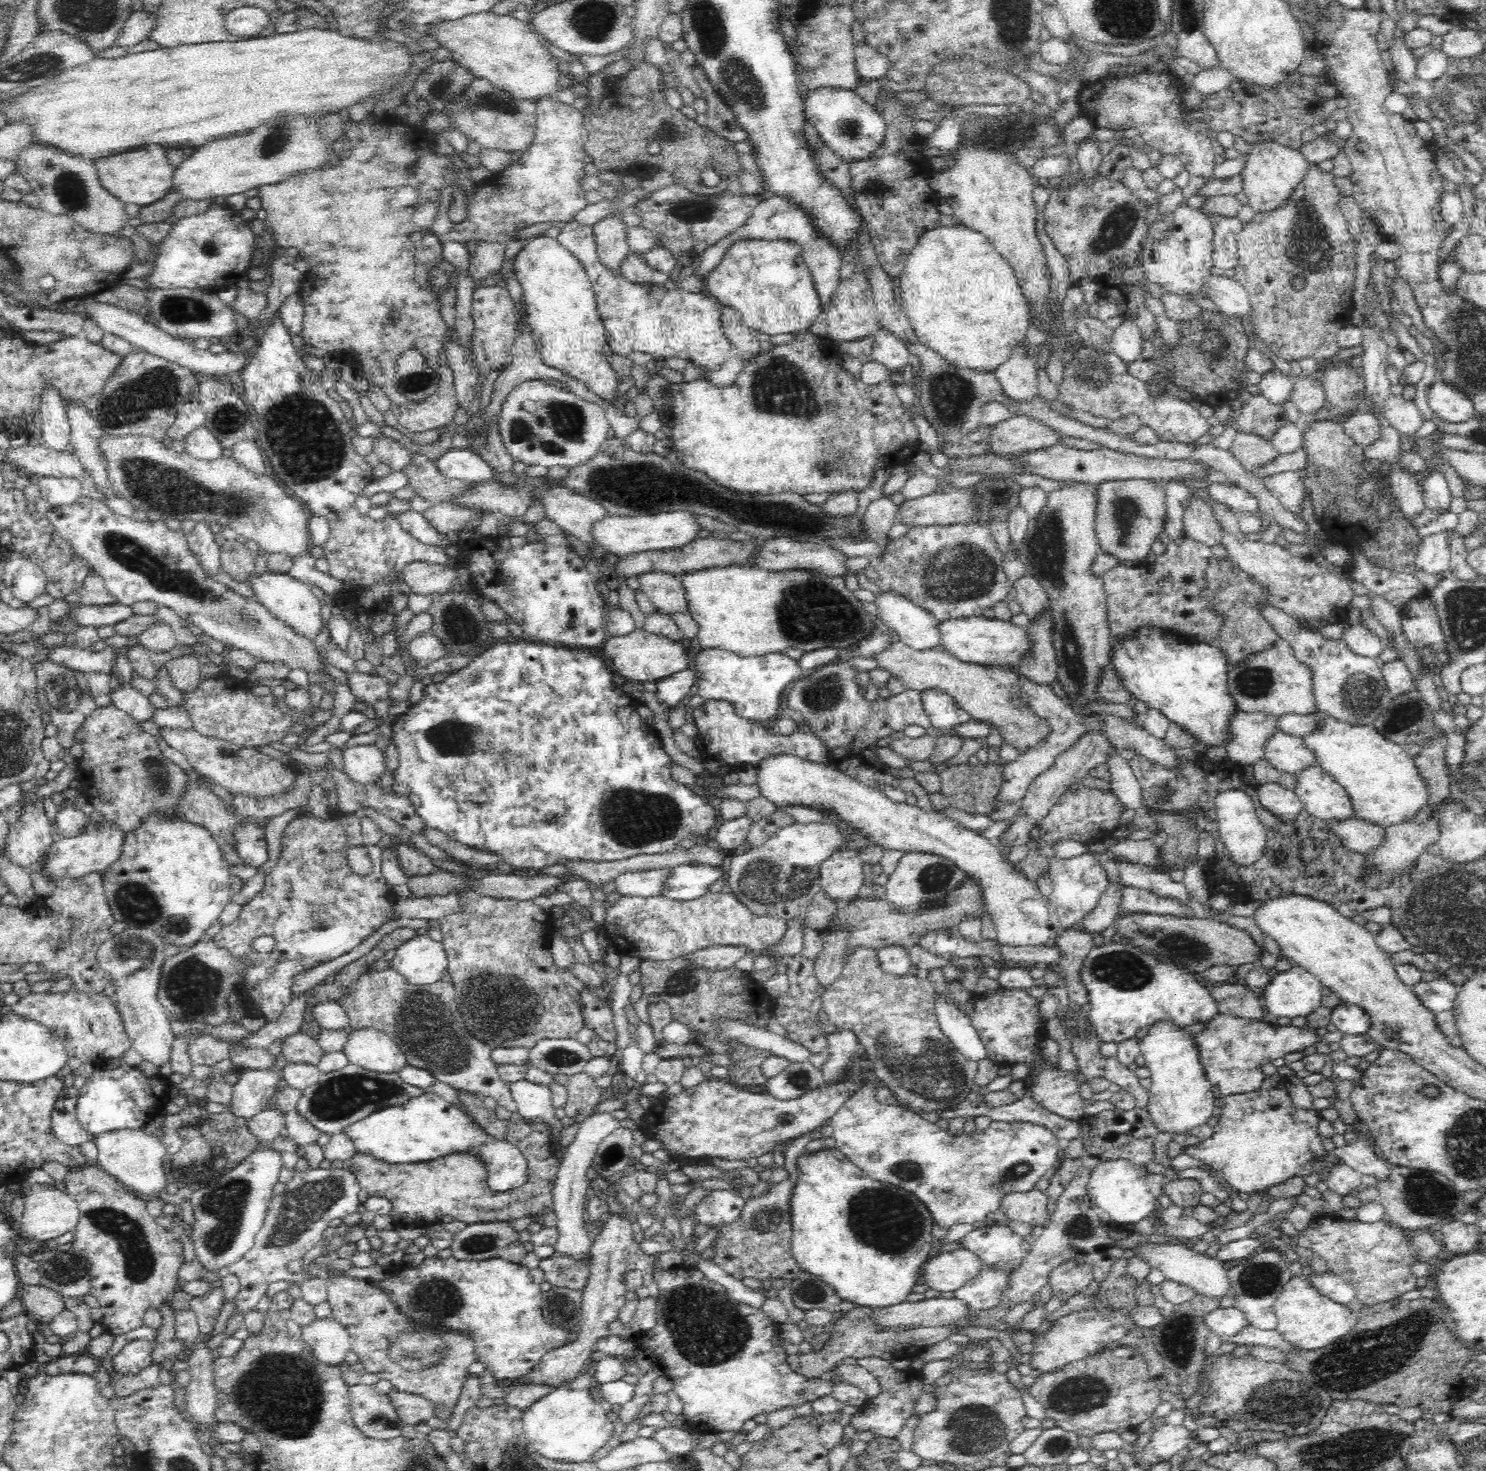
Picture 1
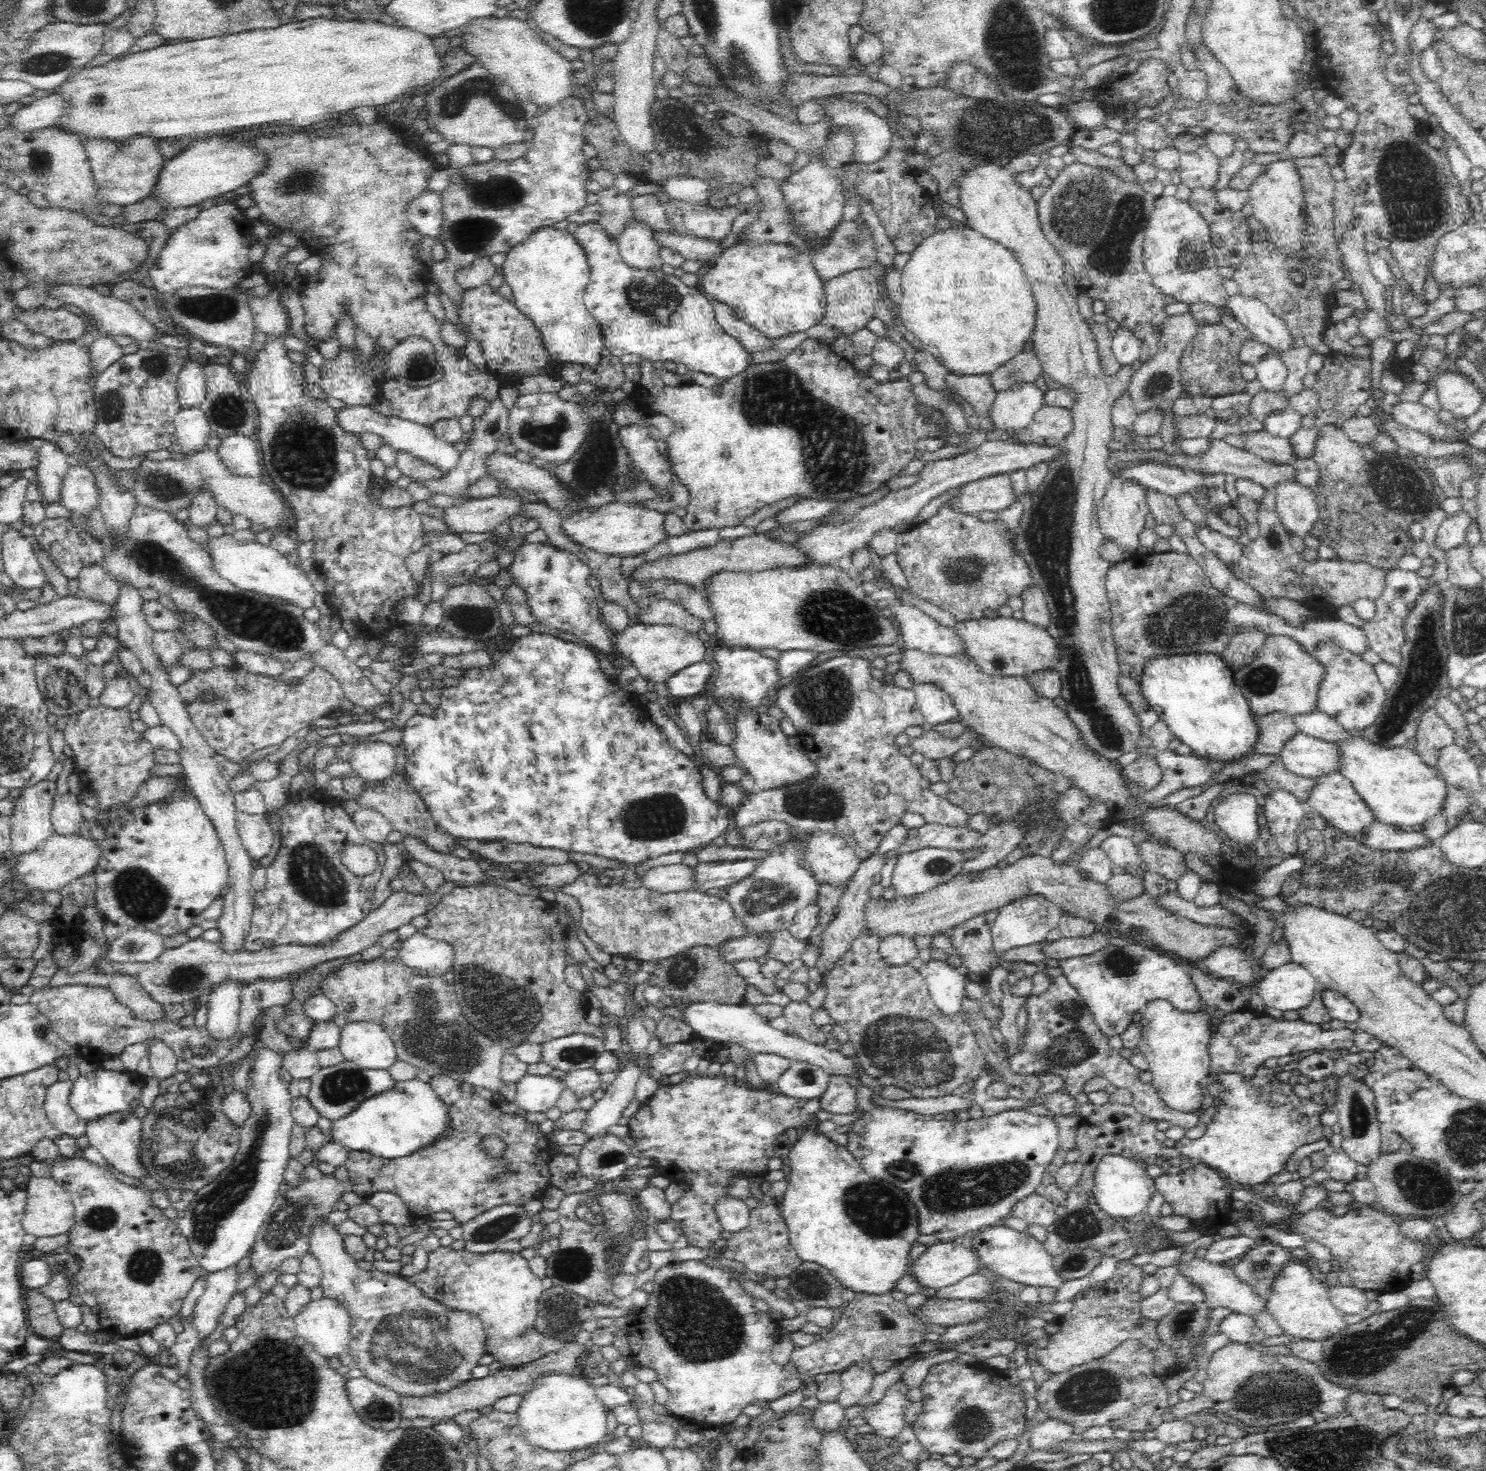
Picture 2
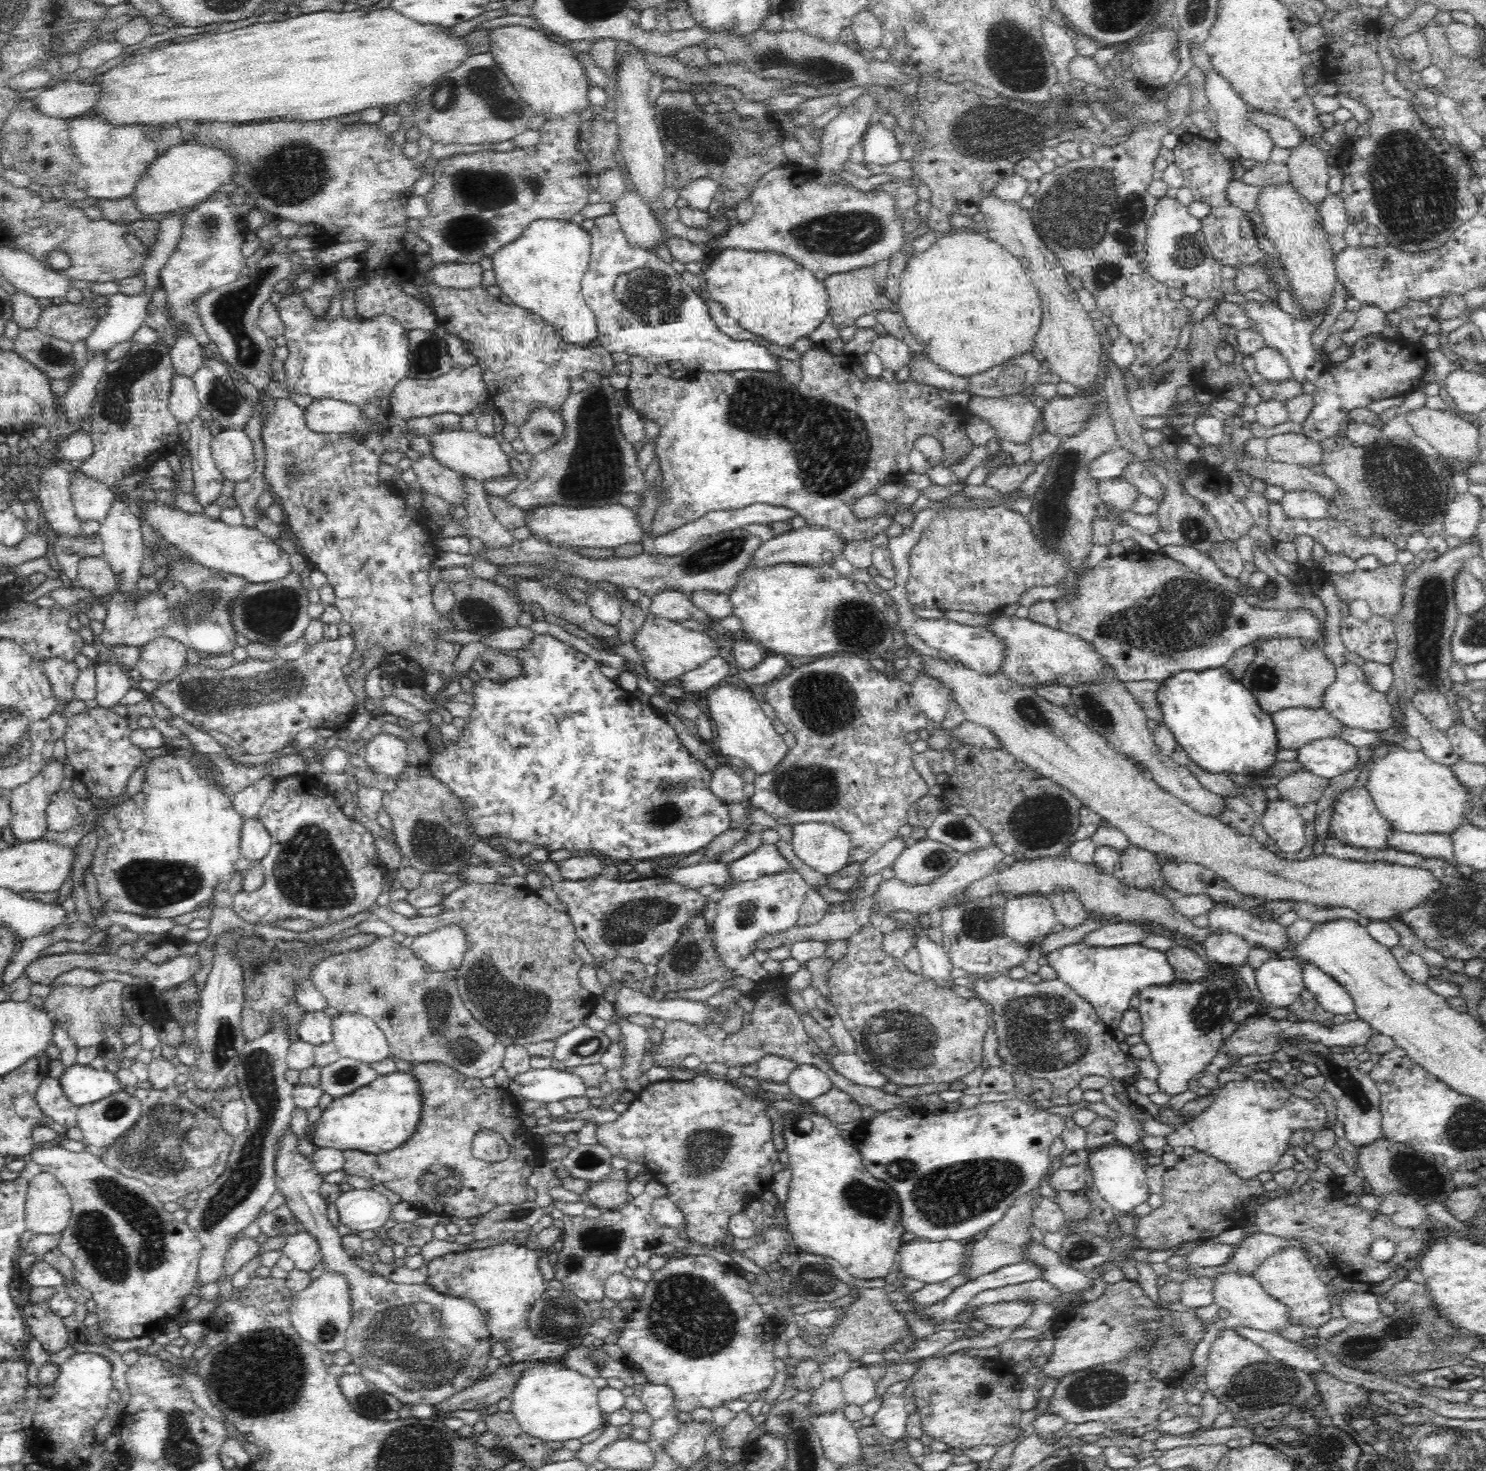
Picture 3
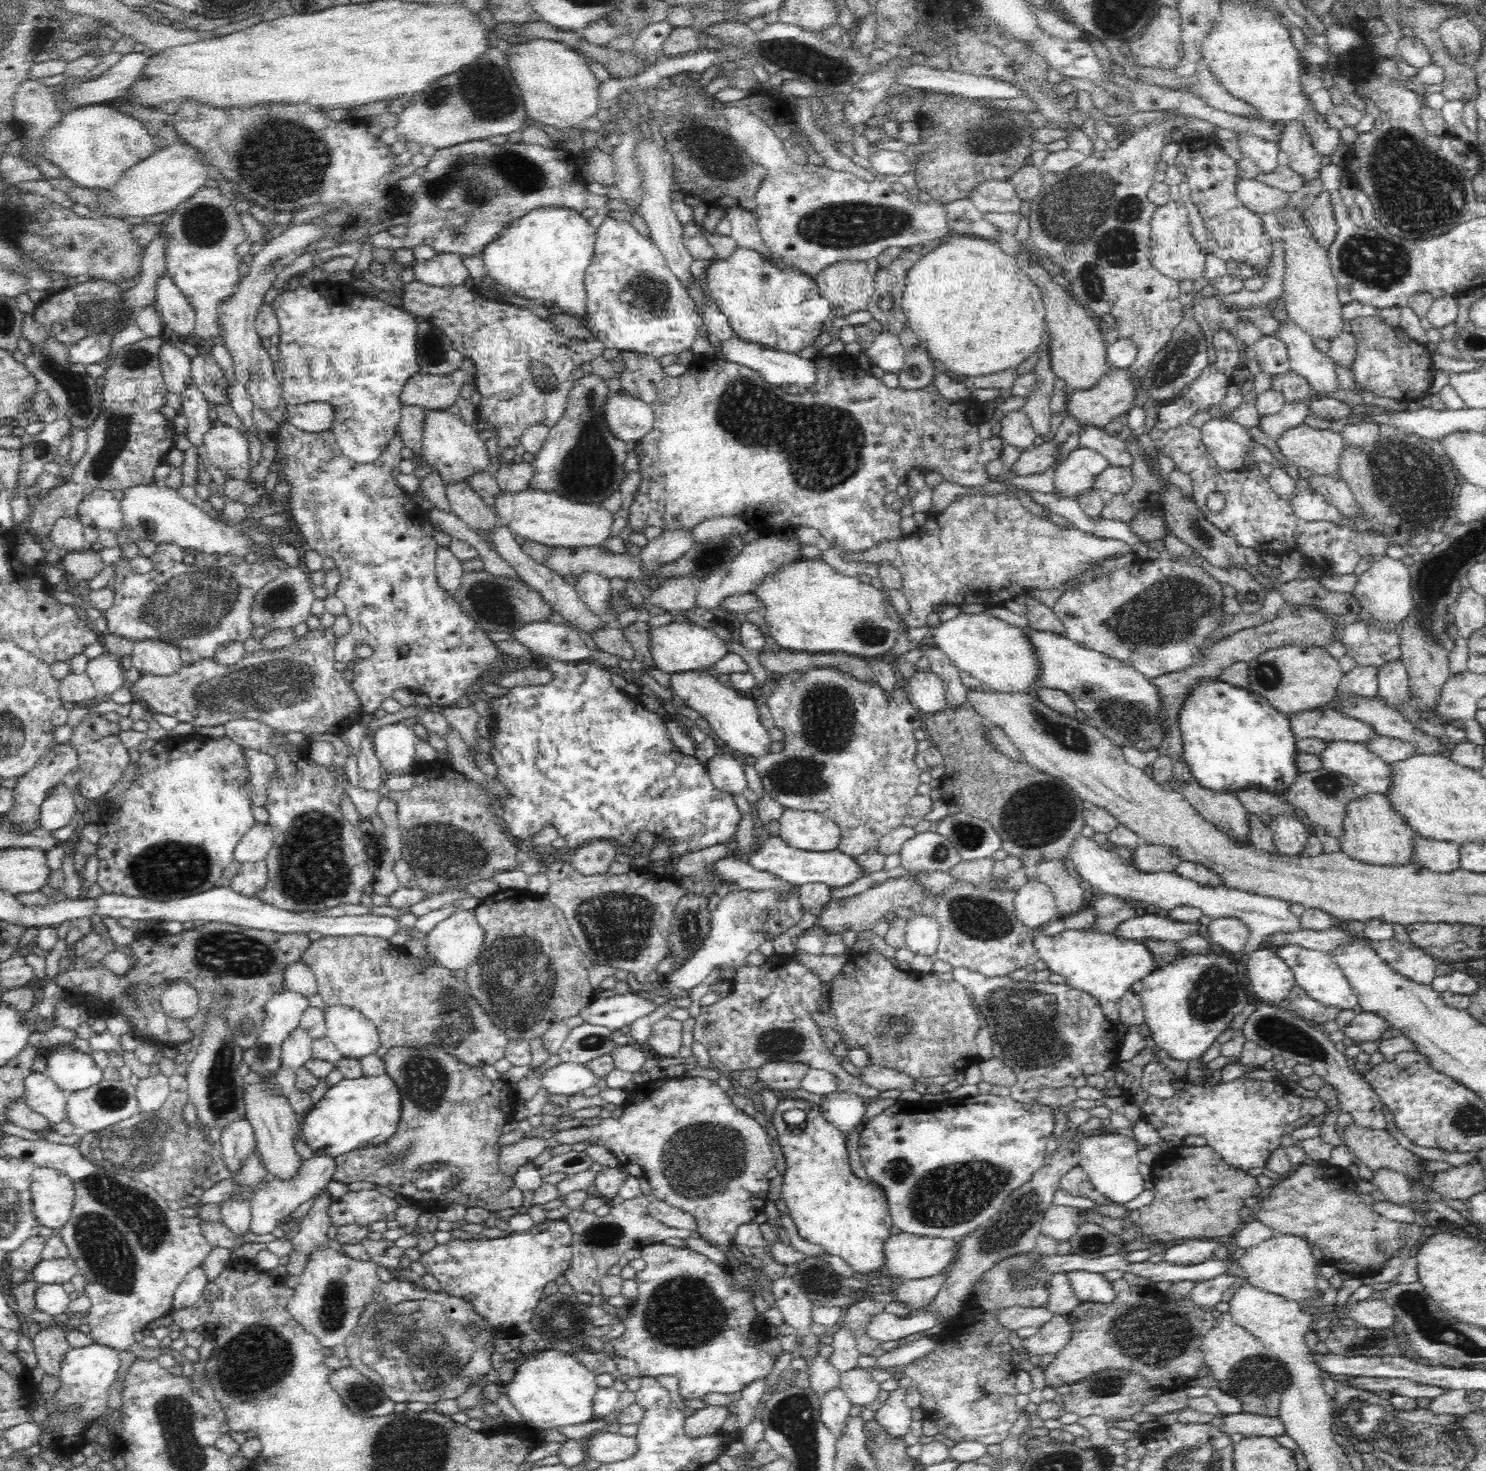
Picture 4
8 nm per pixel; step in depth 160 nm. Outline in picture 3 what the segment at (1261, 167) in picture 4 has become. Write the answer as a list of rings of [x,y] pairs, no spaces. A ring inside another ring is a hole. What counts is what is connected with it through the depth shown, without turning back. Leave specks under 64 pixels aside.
[[[1211,64],[1208,70],[1206,70],[1204,88],[1209,103],[1217,111],[1217,126],[1219,131],[1221,131],[1220,139],[1228,140],[1228,142],[1236,147],[1236,153],[1238,153],[1239,159],[1268,162],[1270,154],[1275,147],[1271,137],[1262,127],[1253,124],[1250,118],[1248,118],[1248,113],[1254,109],[1247,105],[1246,102],[1240,100],[1239,94],[1232,90],[1230,81],[1218,73]]]

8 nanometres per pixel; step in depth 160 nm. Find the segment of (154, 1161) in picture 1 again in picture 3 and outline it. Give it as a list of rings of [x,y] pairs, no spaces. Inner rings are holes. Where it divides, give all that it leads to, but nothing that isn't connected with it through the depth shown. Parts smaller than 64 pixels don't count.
[[[131,1091],[106,1097],[78,1110],[83,1143],[102,1151],[112,1149],[143,1116],[138,1098]]]

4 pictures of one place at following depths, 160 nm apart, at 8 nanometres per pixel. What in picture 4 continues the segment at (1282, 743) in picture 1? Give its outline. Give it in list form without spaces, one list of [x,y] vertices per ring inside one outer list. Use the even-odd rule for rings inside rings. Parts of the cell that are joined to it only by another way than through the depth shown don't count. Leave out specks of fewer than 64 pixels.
[[[1362,742],[1326,743],[1317,754],[1321,768],[1343,774],[1363,792],[1384,793],[1390,782],[1390,763],[1369,753]]]

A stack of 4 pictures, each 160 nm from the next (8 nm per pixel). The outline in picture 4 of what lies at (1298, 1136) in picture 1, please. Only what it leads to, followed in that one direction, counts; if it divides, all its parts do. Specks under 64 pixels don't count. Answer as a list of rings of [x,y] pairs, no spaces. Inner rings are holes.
[[[1150,1049],[1140,1050],[1128,1062],[1118,1065],[1118,1072],[1124,1072],[1124,1085],[1122,1098],[1126,1103],[1136,1104],[1144,1114],[1144,1121],[1152,1124],[1158,1131],[1162,1141],[1179,1143],[1186,1136],[1202,1136],[1207,1146],[1213,1149],[1224,1161],[1235,1169],[1248,1173],[1252,1168],[1264,1168],[1272,1154],[1281,1148],[1286,1124],[1294,1122],[1298,1118],[1308,1116],[1320,1116],[1326,1112],[1324,1100],[1317,1098],[1301,1098],[1297,1093],[1290,1093],[1283,1081],[1258,1081],[1250,1078],[1238,1078],[1231,1082],[1220,1081],[1214,1086],[1203,1083],[1195,1085],[1185,1084],[1182,1090],[1170,1098],[1155,1098],[1143,1087],[1144,1068],[1148,1064],[1156,1064],[1156,1054]]]

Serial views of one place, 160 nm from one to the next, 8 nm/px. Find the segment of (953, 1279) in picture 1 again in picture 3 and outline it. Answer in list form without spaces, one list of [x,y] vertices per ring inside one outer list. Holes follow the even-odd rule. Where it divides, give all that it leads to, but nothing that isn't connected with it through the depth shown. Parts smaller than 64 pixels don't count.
[[[918,1239],[902,1244],[898,1253],[900,1275],[925,1284],[944,1282],[964,1272],[969,1258],[961,1241]]]

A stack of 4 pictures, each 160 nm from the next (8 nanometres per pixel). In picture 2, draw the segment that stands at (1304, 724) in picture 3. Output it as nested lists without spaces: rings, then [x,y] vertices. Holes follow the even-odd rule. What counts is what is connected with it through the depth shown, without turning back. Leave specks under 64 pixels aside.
[[[1273,712],[1265,715],[1254,715],[1254,723],[1258,729],[1258,738],[1249,748],[1249,754],[1278,754],[1288,738],[1298,734],[1294,727],[1294,716]]]

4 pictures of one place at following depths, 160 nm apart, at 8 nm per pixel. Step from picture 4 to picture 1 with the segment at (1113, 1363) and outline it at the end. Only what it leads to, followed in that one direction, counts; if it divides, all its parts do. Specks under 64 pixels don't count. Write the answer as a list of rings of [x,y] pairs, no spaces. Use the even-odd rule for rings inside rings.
[[[1119,1259],[1113,1263],[1110,1274],[1099,1283],[1098,1290],[1092,1295],[1094,1306],[1090,1310],[1062,1316],[1052,1322],[1044,1334],[1034,1336],[1034,1351],[1029,1364],[1033,1369],[1043,1373],[1050,1372],[1104,1350],[1129,1346],[1146,1360],[1149,1375],[1153,1379],[1166,1372],[1162,1355],[1156,1351],[1153,1330],[1140,1328],[1132,1322],[1132,1311],[1138,1306],[1134,1295],[1137,1282],[1126,1273],[1126,1266],[1127,1259]]]

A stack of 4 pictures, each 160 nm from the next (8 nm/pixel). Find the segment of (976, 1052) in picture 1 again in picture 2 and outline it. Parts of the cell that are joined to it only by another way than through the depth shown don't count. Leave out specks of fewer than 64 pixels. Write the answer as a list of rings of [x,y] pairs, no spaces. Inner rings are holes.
[[[930,960],[919,970],[926,979],[933,1003],[943,1016],[952,1018],[961,1010],[962,1000],[966,996],[964,988],[970,983],[956,967],[946,961]]]

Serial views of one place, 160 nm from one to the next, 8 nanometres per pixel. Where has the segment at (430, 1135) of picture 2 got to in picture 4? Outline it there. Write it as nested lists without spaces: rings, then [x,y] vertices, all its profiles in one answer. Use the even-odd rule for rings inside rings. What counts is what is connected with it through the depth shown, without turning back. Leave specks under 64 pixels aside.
[[[388,1074],[341,1081],[326,1092],[302,1120],[301,1135],[313,1155],[334,1158],[357,1149],[385,1144],[398,1131],[403,1112],[402,1094]]]

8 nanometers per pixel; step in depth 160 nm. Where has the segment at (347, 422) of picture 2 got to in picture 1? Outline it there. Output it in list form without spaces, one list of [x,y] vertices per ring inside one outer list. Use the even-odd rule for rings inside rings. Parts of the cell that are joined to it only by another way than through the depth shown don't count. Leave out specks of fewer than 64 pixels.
[[[459,443],[438,457],[436,465],[444,476],[468,483],[491,483],[498,476],[494,465],[490,465],[478,452]]]

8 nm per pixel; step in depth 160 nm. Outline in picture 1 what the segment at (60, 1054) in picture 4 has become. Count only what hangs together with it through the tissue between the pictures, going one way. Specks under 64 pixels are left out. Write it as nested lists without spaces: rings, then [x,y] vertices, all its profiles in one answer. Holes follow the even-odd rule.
[[[122,1064],[112,1070],[97,1066],[80,1089],[77,1118],[82,1129],[92,1139],[122,1130],[142,1130],[154,1116],[165,1115],[165,1104],[172,1100],[170,1097],[172,1088],[168,1077],[144,1076],[144,1072],[138,1070],[138,1067]]]

